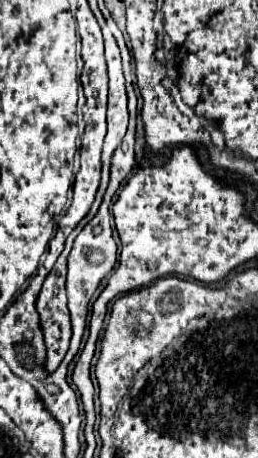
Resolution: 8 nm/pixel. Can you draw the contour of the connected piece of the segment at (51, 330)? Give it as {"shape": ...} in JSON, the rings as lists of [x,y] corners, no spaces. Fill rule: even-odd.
{"shape":[[[78,228],[72,230],[72,234],[68,236],[66,240],[66,248],[64,252],[60,254],[58,262],[54,264],[52,272],[46,276],[44,280],[44,286],[40,290],[40,296],[36,300],[36,310],[40,314],[40,328],[42,328],[42,334],[44,334],[44,342],[46,342],[46,360],[44,360],[44,368],[48,374],[52,374],[58,364],[62,362],[62,358],[66,356],[68,352],[68,344],[70,344],[70,336],[72,336],[72,330],[70,330],[70,312],[68,312],[68,306],[66,306],[66,290],[64,290],[64,280],[66,280],[66,256],[72,248],[72,242],[78,234]]]}

